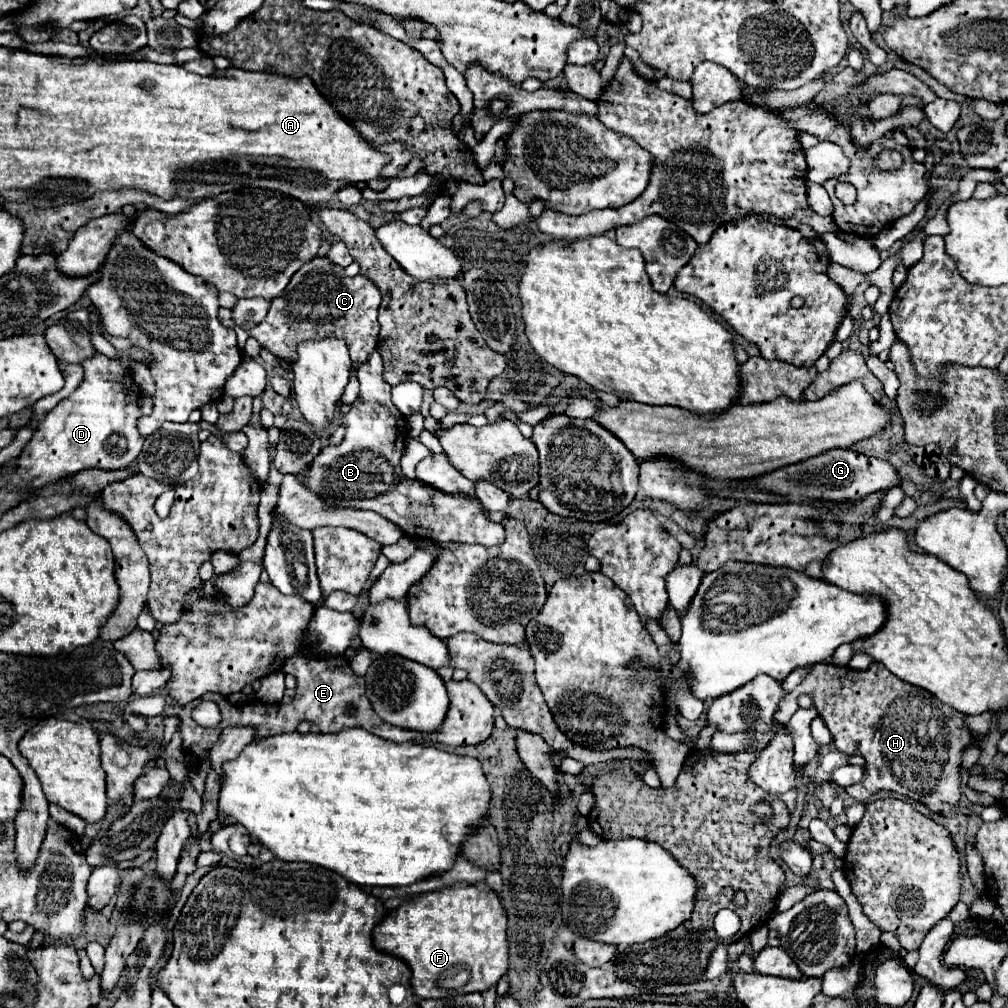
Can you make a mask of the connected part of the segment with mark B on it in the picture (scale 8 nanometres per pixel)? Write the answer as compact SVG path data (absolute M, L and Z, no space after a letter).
M376 350L356 374L360 382L360 398L342 418L342 426L346 428L344 442L340 446L324 446L320 450L304 474L306 488L316 492L330 506L374 510L412 536L432 534L432 540L438 544L502 544L502 524L496 524L486 516L478 498L444 496L444 492L436 492L434 488L428 488L428 484L410 480L400 472L402 440L408 436L408 426L406 418L400 416L400 410L392 404L390 384L386 384L382 378L382 358Z

